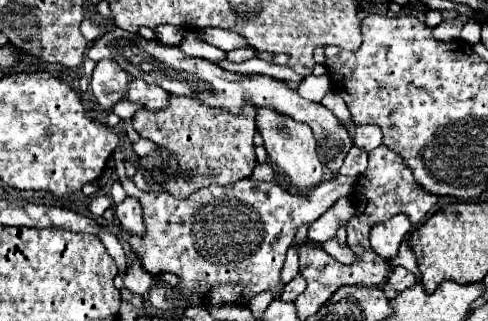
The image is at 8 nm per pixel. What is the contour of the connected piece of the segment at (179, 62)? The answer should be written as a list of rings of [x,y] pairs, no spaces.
[[[114,26],[112,32],[108,32],[106,36],[102,36],[100,40],[94,42],[92,48],[88,48],[88,58],[92,58],[94,62],[102,60],[102,58],[112,58],[120,64],[120,68],[130,76],[130,78],[142,78],[148,84],[158,84],[160,88],[164,88],[168,94],[176,94],[176,96],[192,96],[196,100],[200,100],[202,104],[210,104],[210,106],[218,106],[230,112],[238,112],[244,104],[252,102],[256,104],[256,108],[268,106],[274,108],[282,114],[292,116],[294,120],[306,122],[310,124],[316,142],[318,142],[318,156],[320,162],[330,170],[330,172],[338,172],[348,150],[352,148],[352,138],[348,134],[348,130],[342,126],[342,122],[322,104],[314,104],[310,100],[304,100],[296,90],[290,90],[284,82],[274,80],[270,76],[252,76],[252,78],[240,78],[234,72],[226,72],[222,68],[218,68],[216,64],[202,60],[202,58],[190,58],[184,56],[184,52],[178,46],[164,46],[156,40],[144,40],[144,38],[136,38],[134,34],[120,30],[118,26]]]

